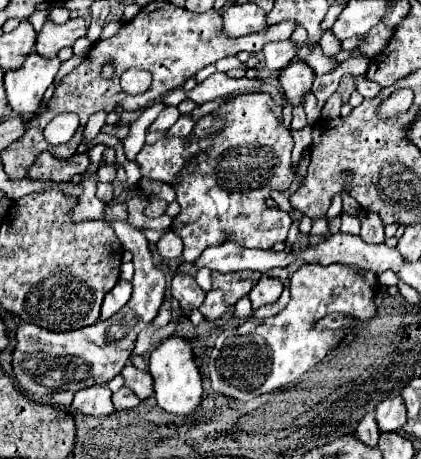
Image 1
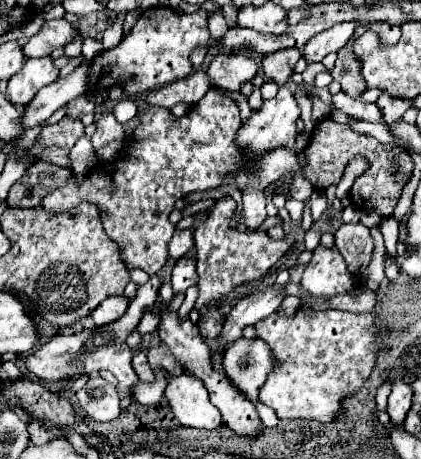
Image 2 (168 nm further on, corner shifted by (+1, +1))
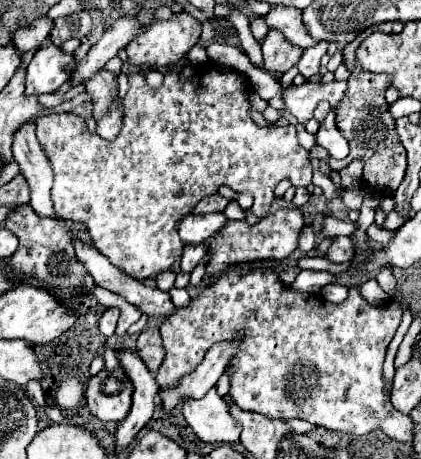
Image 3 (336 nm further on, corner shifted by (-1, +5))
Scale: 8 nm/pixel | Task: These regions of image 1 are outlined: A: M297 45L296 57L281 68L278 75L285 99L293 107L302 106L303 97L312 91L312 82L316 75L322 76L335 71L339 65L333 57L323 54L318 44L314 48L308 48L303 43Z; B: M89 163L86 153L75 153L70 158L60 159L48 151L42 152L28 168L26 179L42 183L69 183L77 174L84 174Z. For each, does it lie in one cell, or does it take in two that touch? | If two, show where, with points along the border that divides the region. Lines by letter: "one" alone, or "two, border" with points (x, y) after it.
A: two, border (296, 57), (303, 59), (316, 74)
B: one

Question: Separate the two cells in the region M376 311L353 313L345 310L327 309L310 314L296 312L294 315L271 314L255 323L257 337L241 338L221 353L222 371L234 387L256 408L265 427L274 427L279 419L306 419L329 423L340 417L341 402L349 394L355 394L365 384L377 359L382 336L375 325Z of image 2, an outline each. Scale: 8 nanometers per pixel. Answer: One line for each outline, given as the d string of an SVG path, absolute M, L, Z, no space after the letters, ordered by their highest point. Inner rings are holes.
M327 309L311 312L310 314L296 312L290 316L281 316L275 313L256 322L254 328L256 329L257 337L263 339L263 342L266 342L267 346L270 346L271 352L274 352L275 358L279 361L279 366L275 368L273 372L270 372L266 383L260 388L259 402L264 403L270 407L271 410L274 410L279 419L306 419L308 421L315 420L315 422L329 423L333 422L333 419L340 417L341 402L344 401L345 397L348 397L349 394L355 394L357 390L365 384L366 379L369 378L371 371L373 371L375 359L377 359L377 351L382 341L382 336L375 325L375 317L375 310L372 310L372 312L353 313L345 310Z
M241 336L241 338L230 343L221 355L224 375L233 382L234 387L238 391L241 391L251 401L258 412L258 417L261 419L263 426L274 427L275 424L279 423L279 417L274 410L271 410L270 407L258 400L260 388L266 383L270 372L273 372L279 366L279 361L275 358L274 352L271 352L270 346L267 346L267 343L263 342L263 339L260 339L260 337L246 339L246 337Z

